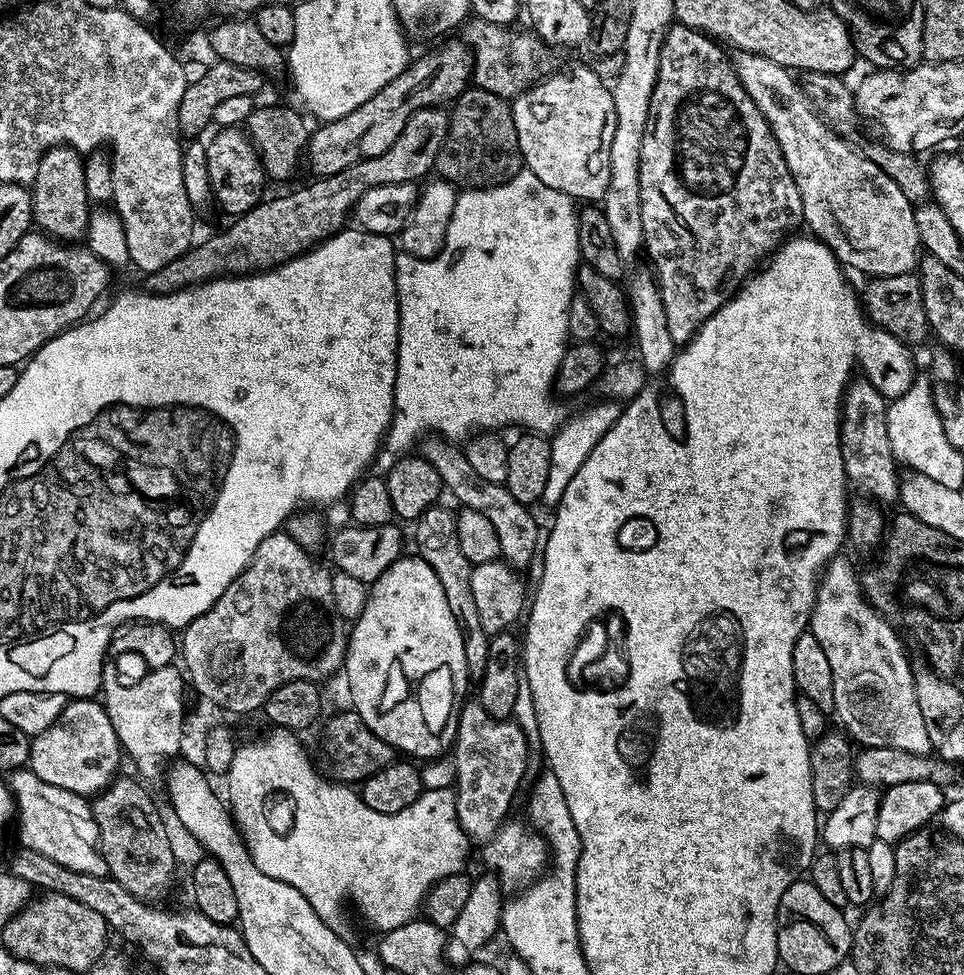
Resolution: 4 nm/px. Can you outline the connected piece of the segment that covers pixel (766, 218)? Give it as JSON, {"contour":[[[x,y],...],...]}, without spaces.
{"contour":[[[679,22],[673,23],[672,27],[668,29],[662,42],[660,69],[650,97],[650,114],[640,151],[640,197],[642,198],[644,248],[646,256],[652,259],[653,269],[651,268],[651,271],[654,273],[654,279],[660,288],[662,302],[665,304],[667,329],[670,330],[676,346],[687,344],[692,339],[692,335],[699,332],[702,325],[731,296],[735,296],[739,292],[740,285],[767,261],[768,257],[784,243],[786,237],[795,233],[799,229],[796,227],[805,223],[802,194],[798,194],[798,186],[790,174],[790,166],[786,166],[786,158],[772,133],[772,126],[744,89],[736,73],[735,63],[731,59],[727,60],[723,50],[719,47],[723,48],[713,37],[705,36],[704,33],[697,32],[694,28],[687,28],[686,25]]]}

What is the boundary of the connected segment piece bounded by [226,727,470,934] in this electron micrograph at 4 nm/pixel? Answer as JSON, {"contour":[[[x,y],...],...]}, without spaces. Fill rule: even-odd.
{"contour":[[[273,727],[271,731],[269,736],[264,736],[261,740],[252,740],[249,744],[242,745],[241,748],[239,745],[232,753],[232,761],[228,763],[226,773],[226,779],[228,779],[226,800],[237,825],[241,828],[258,870],[262,870],[262,874],[270,874],[270,878],[278,878],[282,882],[294,886],[294,890],[301,892],[306,898],[306,902],[310,902],[310,906],[314,906],[314,914],[318,914],[318,918],[322,918],[322,922],[326,922],[326,926],[331,928],[339,929],[341,927],[340,923],[344,920],[344,899],[347,896],[356,903],[357,910],[377,928],[377,933],[383,934],[392,931],[408,922],[409,914],[412,913],[404,912],[412,912],[415,908],[417,911],[418,905],[427,896],[429,888],[436,883],[439,877],[455,873],[459,869],[456,867],[464,860],[464,851],[470,848],[468,835],[456,820],[455,791],[452,788],[423,791],[418,799],[410,806],[406,806],[406,810],[398,810],[398,814],[378,814],[378,810],[366,806],[363,795],[357,789],[356,792],[352,789],[355,787],[344,782],[333,782],[331,779],[323,780],[320,777],[316,773],[315,766],[312,765],[311,758],[308,757],[307,750],[296,741],[299,740],[297,733],[278,727]]]}

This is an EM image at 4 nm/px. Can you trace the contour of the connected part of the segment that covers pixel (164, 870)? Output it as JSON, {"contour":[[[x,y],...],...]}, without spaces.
{"contour":[[[117,777],[91,801],[90,814],[96,822],[98,847],[107,863],[109,876],[140,900],[158,902],[170,888],[176,856],[157,804],[144,788],[146,786],[138,782]]]}

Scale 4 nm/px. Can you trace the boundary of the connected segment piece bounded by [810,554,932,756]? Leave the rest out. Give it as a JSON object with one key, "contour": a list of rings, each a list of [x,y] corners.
{"contour":[[[837,554],[833,560],[828,562],[827,568],[824,569],[819,585],[816,589],[816,604],[812,608],[812,618],[810,621],[810,630],[814,634],[814,638],[818,638],[818,642],[822,642],[822,650],[826,650],[826,658],[830,658],[830,670],[834,674],[834,716],[837,716],[846,729],[847,735],[851,737],[857,745],[865,748],[875,748],[877,745],[885,748],[897,748],[898,750],[906,750],[913,752],[919,756],[926,756],[932,752],[932,743],[930,742],[930,734],[926,734],[926,722],[922,722],[922,710],[918,708],[918,694],[914,686],[914,668],[904,657],[904,648],[900,645],[897,629],[889,624],[885,617],[881,616],[867,600],[864,599],[864,590],[860,587],[860,576],[858,572],[852,569],[850,561],[844,557],[844,554]]]}

